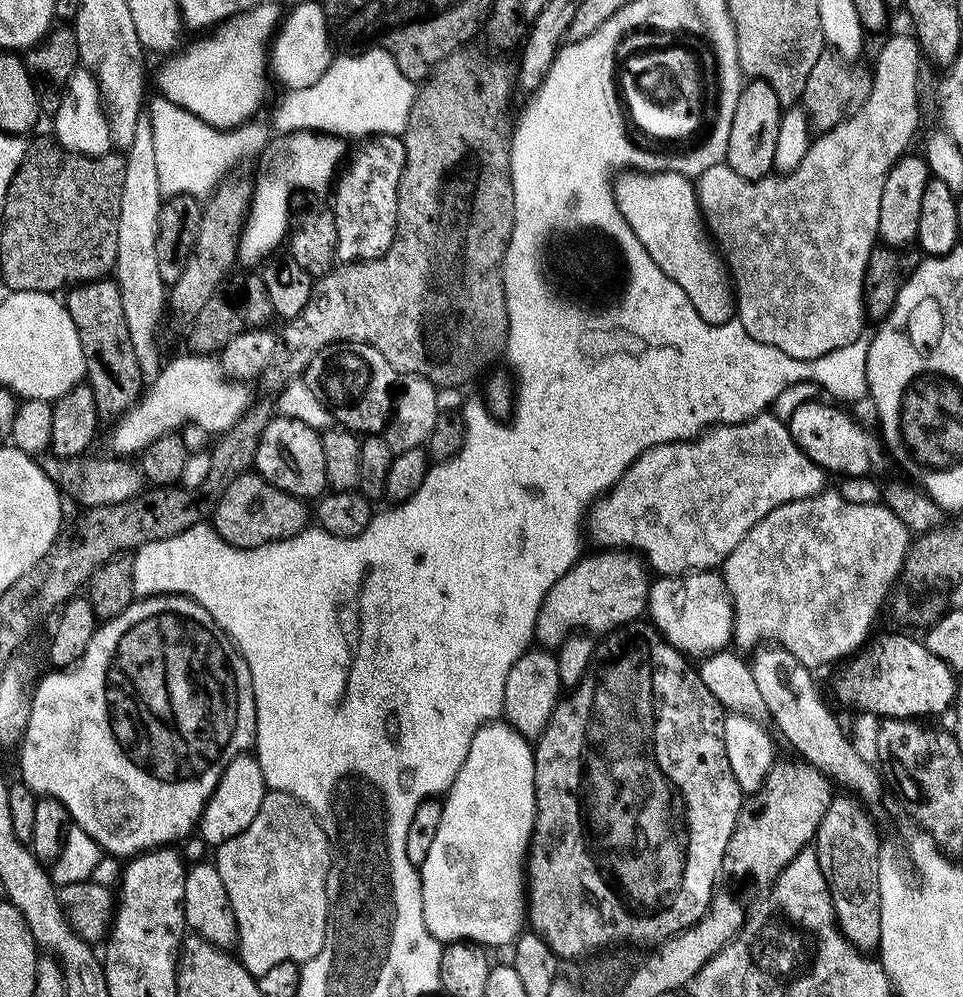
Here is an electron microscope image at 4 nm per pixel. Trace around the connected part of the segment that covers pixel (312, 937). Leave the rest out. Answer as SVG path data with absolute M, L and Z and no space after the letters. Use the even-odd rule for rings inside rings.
M265 791L253 822L242 834L217 847L214 863L226 886L230 910L236 919L238 958L258 978L279 962L303 964L313 960L330 935L330 888L328 871L332 868L332 844L321 821L301 801L286 791Z

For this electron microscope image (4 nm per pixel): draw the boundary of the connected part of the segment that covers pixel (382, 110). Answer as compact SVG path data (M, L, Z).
M369 47L368 52L360 52L357 56L340 56L333 59L332 64L314 82L314 86L304 89L289 91L280 104L274 119L275 129L283 134L293 134L299 131L327 134L337 138L349 138L348 136L364 136L360 138L372 138L377 134L386 136L400 136L406 130L410 122L410 110L416 101L417 85L398 70L398 62L384 48Z

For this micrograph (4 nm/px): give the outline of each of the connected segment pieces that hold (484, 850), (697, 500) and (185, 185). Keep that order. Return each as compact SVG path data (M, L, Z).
M506 722L479 728L462 770L443 797L442 822L438 822L430 854L418 865L424 921L434 939L508 946L521 935L526 924L526 857L538 811L536 793L536 758L529 737L515 732Z
M761 414L747 420L744 424L721 424L713 426L703 433L699 438L689 442L681 442L678 444L659 444L651 448L649 452L644 452L624 472L624 477L617 482L615 486L600 497L596 501L590 512L590 519L586 524L586 532L592 535L592 540L601 549L627 549L633 553L639 554L644 563L657 577L662 576L682 576L689 572L698 572L701 570L712 570L717 566L723 565L724 559L734 550L740 542L742 542L745 534L753 528L753 526L762 518L766 518L773 512L775 508L783 504L789 504L792 500L805 500L811 496L818 496L825 491L826 473L814 462L810 462L810 458L806 458L806 454L802 454L802 450L798 450L798 446L794 442L794 438L790 438L788 429L783 419L772 416L773 414Z
M162 95L149 101L159 188L163 197L190 195L204 200L225 181L228 172L240 162L260 153L270 140L271 123L254 118L233 129L219 129L202 122L185 108Z

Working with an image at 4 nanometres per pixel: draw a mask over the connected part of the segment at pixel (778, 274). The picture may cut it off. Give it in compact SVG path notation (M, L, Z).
M915 35L890 37L881 46L880 53L876 56L876 73L871 73L868 97L864 99L864 105L847 120L843 120L838 126L827 129L822 135L813 139L808 146L807 154L793 172L769 174L760 180L747 180L734 174L729 164L723 162L711 166L710 170L706 170L695 181L696 201L700 203L701 217L734 285L738 322L755 341L762 342L763 345L774 346L799 360L816 360L818 357L861 339L864 324L866 325L864 275L866 274L866 262L870 262L870 254L878 244L878 210L882 206L882 186L886 182L888 171L893 168L901 156L909 151L908 143L915 138L916 127L920 124L920 92L916 89L916 83L920 80L920 60L922 61L922 53Z

